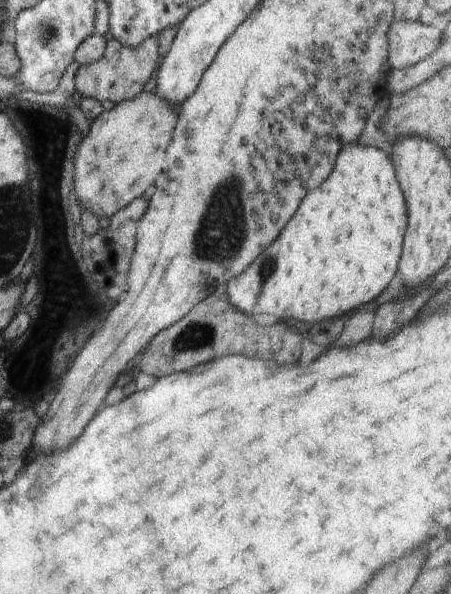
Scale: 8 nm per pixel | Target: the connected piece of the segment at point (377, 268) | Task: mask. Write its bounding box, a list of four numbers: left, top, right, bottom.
[227,141,407,322]

